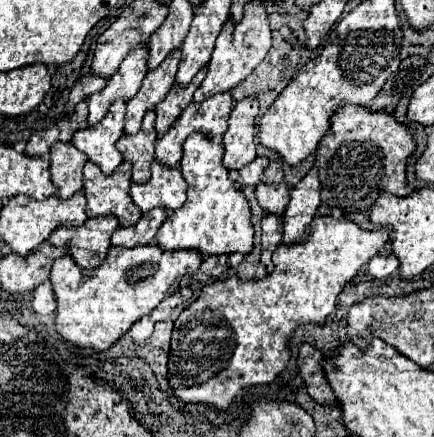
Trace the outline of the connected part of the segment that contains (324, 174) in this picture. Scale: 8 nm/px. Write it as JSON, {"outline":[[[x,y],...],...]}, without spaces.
{"outline":[[[344,104],[338,108],[330,118],[330,130],[318,144],[316,162],[314,166],[320,170],[320,184],[322,184],[322,204],[330,208],[338,208],[344,214],[350,212],[366,212],[372,208],[376,198],[384,192],[406,196],[406,160],[414,152],[412,132],[398,124],[392,114],[370,112],[368,106],[348,106]]]}

